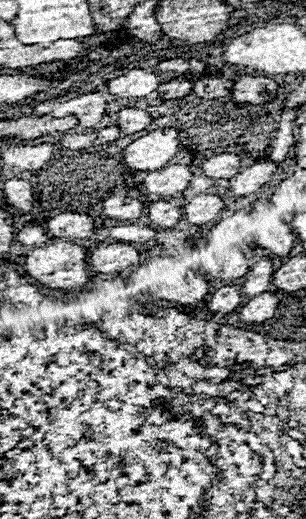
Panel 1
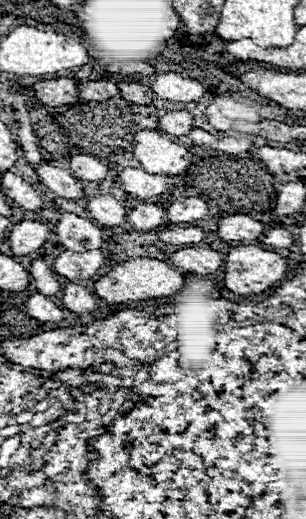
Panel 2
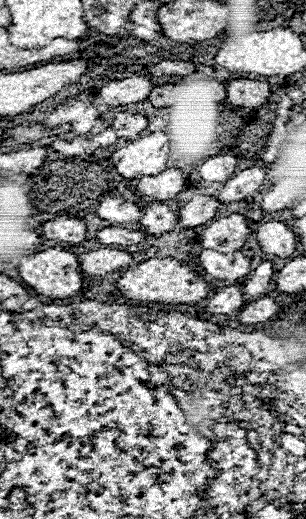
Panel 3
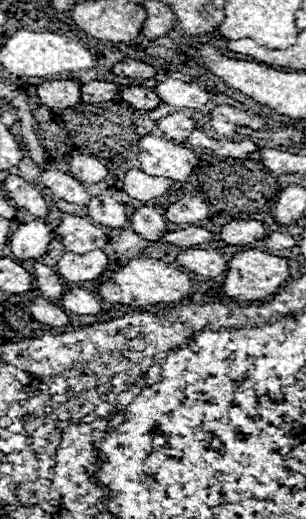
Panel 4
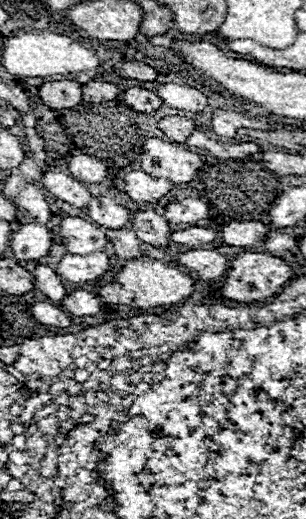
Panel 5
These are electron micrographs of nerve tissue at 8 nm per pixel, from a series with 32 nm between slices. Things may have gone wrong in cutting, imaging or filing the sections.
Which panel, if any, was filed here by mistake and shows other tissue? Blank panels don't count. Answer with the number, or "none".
none

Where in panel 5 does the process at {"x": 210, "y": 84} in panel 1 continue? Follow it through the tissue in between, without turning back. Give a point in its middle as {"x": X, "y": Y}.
{"x": 93, "y": 92}

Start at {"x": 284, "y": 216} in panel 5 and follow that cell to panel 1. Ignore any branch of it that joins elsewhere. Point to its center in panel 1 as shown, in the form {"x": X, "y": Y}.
{"x": 17, "y": 193}

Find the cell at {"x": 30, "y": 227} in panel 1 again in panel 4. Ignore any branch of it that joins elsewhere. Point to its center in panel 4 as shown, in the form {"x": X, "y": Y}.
{"x": 277, "y": 241}

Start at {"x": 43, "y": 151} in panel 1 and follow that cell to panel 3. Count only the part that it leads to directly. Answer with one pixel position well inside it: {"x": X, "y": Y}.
{"x": 24, "y": 162}

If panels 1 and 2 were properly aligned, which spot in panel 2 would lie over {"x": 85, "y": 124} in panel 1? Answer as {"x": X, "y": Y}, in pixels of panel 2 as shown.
{"x": 224, "y": 126}

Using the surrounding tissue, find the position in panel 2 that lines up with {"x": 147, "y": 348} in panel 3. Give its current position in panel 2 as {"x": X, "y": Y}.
{"x": 158, "y": 348}

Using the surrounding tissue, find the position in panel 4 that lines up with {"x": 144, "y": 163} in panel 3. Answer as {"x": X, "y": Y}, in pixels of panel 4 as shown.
{"x": 161, "y": 163}

